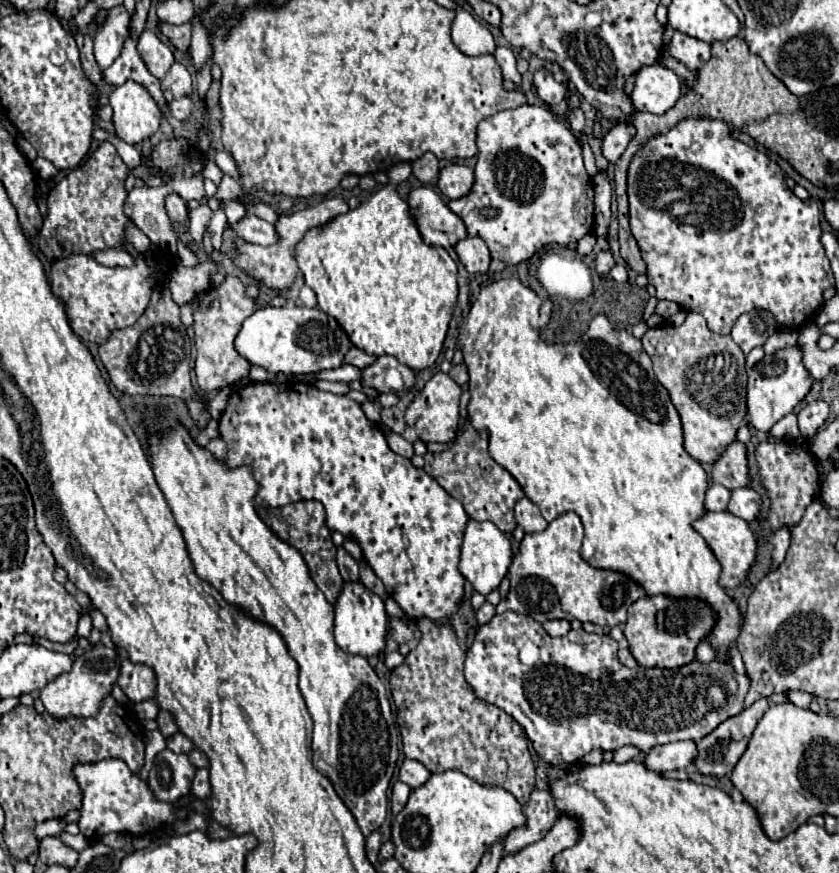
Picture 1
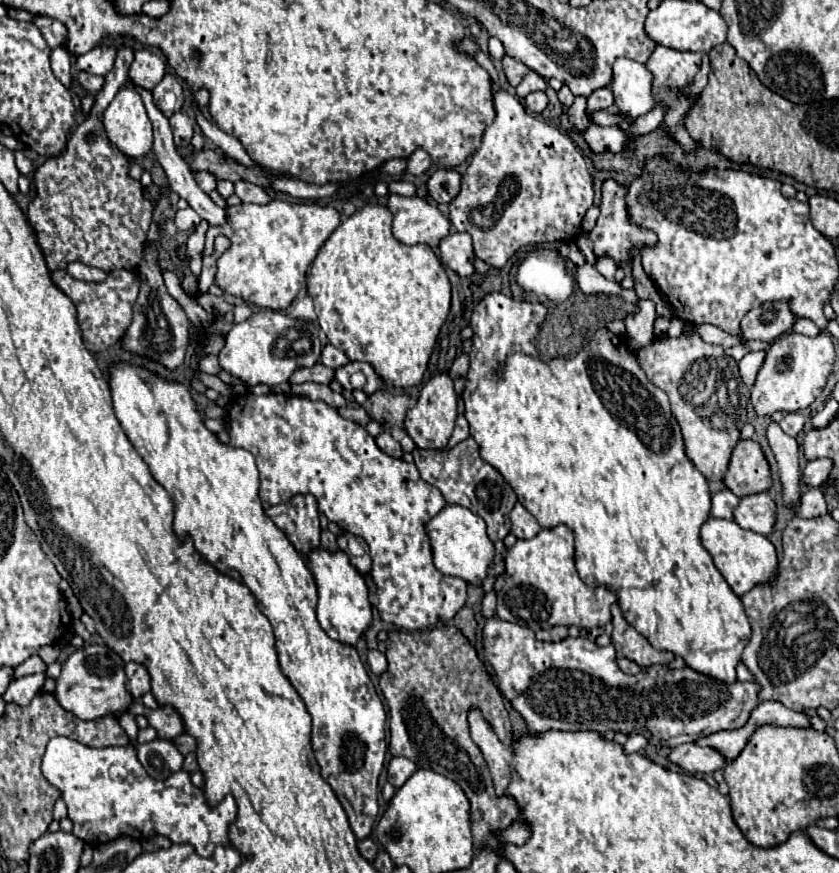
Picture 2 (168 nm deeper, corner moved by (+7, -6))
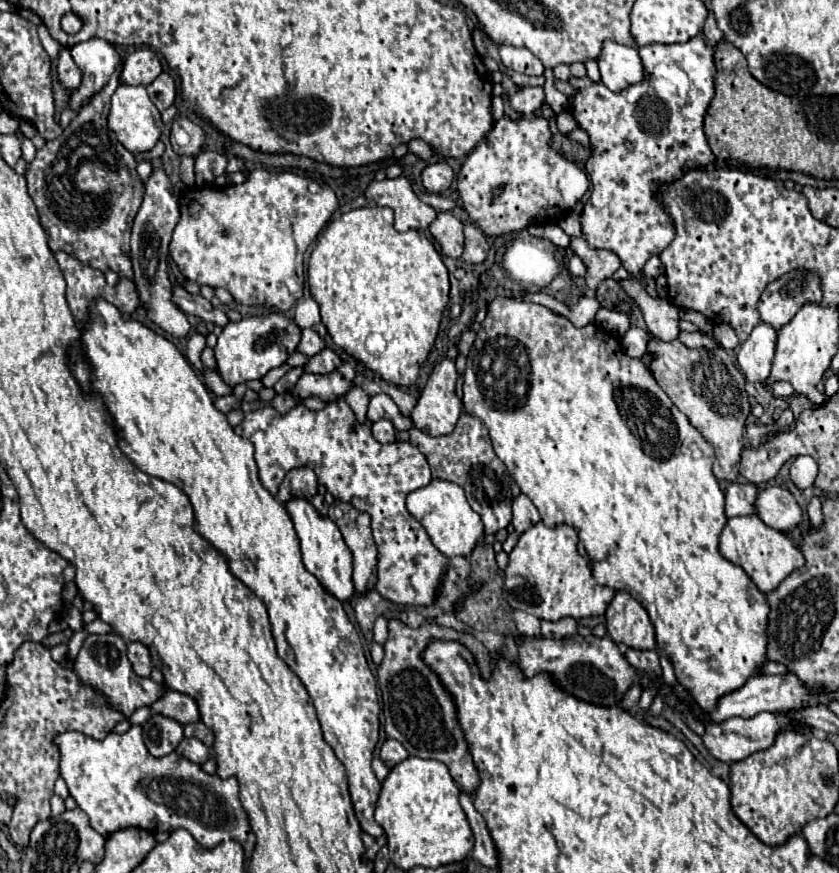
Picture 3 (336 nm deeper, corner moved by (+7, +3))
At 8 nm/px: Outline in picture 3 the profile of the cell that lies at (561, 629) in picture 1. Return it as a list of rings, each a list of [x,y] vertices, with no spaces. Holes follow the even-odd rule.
[[[561,618],[557,622],[541,620],[541,636],[545,636],[545,638],[569,638],[573,634],[577,634],[575,618]]]

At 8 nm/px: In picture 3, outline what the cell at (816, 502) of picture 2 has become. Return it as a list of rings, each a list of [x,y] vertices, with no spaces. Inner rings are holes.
[[[813,498],[809,502],[807,514],[809,514],[809,520],[811,520],[813,528],[821,528],[823,526],[823,512],[821,512],[821,500],[819,498]]]

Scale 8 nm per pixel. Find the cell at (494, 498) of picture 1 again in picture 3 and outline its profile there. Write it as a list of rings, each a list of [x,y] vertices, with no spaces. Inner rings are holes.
[[[463,414],[451,434],[437,436],[437,438],[417,428],[411,428],[409,444],[413,444],[415,448],[419,448],[421,454],[425,454],[433,478],[455,482],[465,490],[467,502],[481,516],[487,536],[495,534],[501,528],[507,528],[507,524],[511,522],[511,504],[519,496],[519,486],[507,474],[505,464],[495,456],[491,438],[485,426],[477,418],[473,418],[471,414]]]

